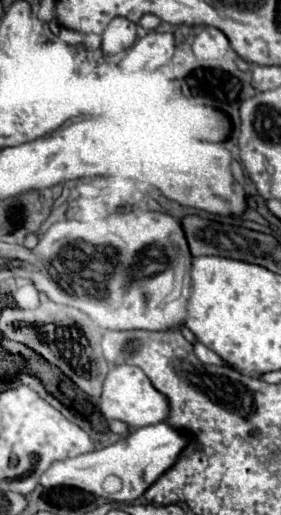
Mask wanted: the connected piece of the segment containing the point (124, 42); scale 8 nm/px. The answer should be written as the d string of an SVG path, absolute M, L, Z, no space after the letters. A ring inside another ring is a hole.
M114 18L108 28L102 32L102 52L120 54L130 48L136 40L136 24L128 18Z

